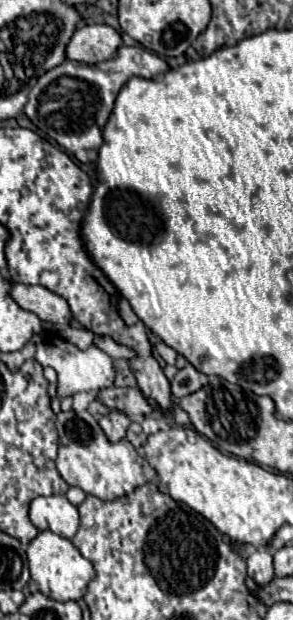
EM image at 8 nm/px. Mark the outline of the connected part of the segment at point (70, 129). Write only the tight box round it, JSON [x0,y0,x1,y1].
[25,46,167,164]

